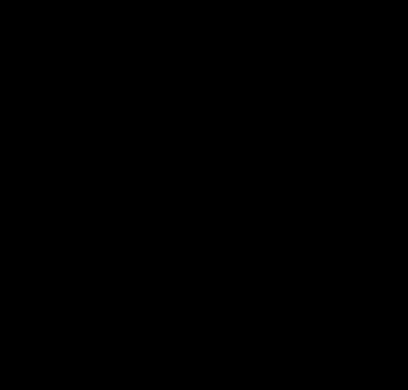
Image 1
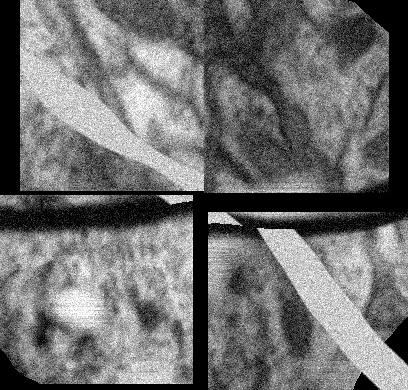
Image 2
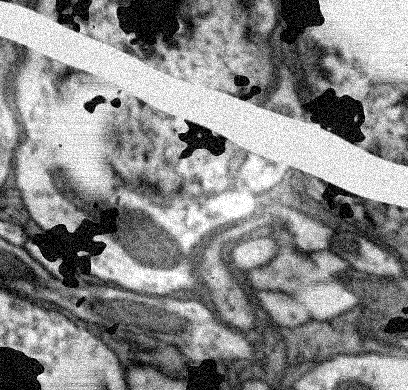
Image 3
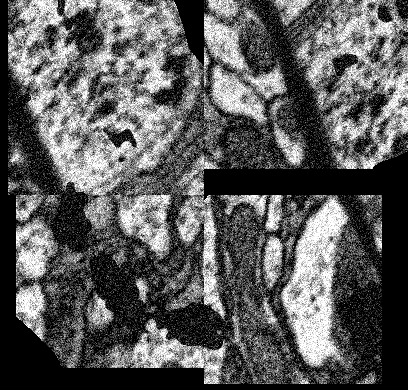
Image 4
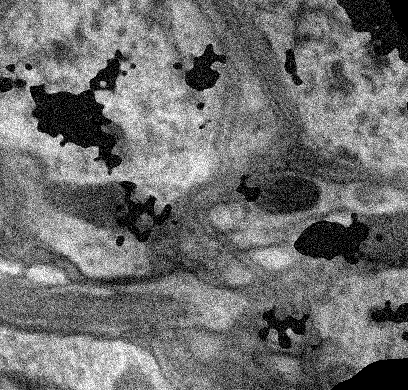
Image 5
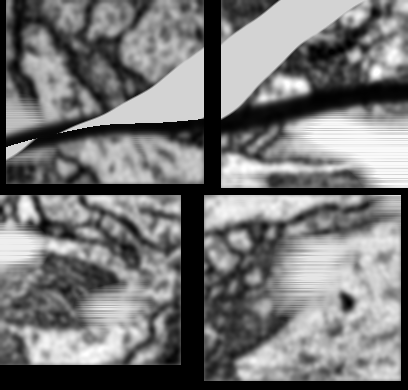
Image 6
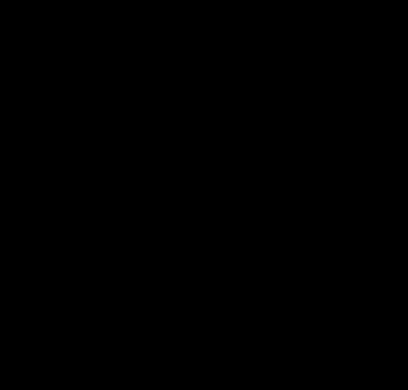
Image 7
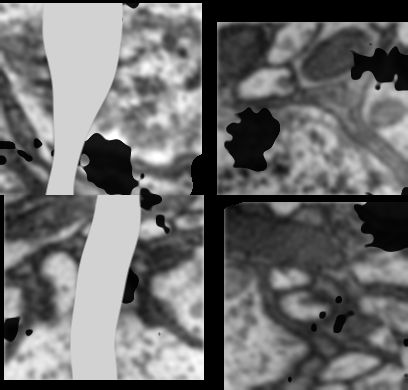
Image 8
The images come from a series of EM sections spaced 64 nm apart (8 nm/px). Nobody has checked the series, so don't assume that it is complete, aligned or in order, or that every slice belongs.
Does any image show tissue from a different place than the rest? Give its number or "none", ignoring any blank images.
6

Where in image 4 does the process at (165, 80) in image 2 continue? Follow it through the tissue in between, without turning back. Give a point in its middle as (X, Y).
(233, 96)

